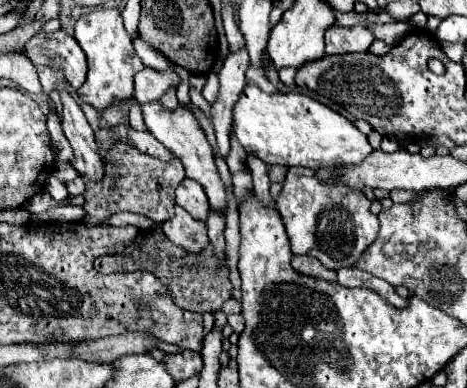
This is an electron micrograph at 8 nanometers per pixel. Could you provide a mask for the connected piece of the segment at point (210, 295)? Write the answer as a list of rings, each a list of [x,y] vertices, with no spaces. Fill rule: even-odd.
[[[160,228],[140,230],[134,242],[130,242],[120,254],[96,258],[94,268],[98,268],[102,274],[136,272],[136,270],[152,272],[162,280],[162,284],[170,286],[170,292],[174,294],[174,302],[180,308],[198,314],[220,310],[220,306],[230,298],[232,292],[232,284],[228,280],[228,268],[218,266],[218,260],[212,254],[212,246],[202,250],[202,254],[186,254],[186,250],[174,246]]]

